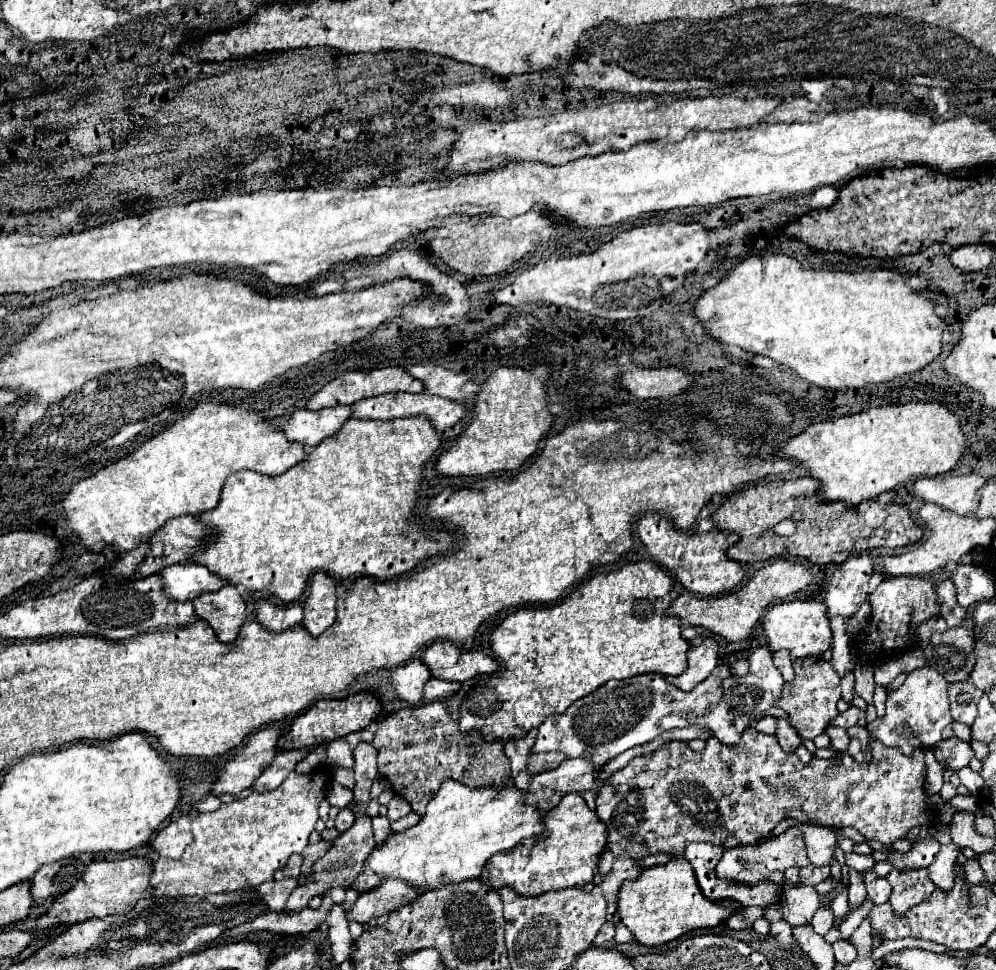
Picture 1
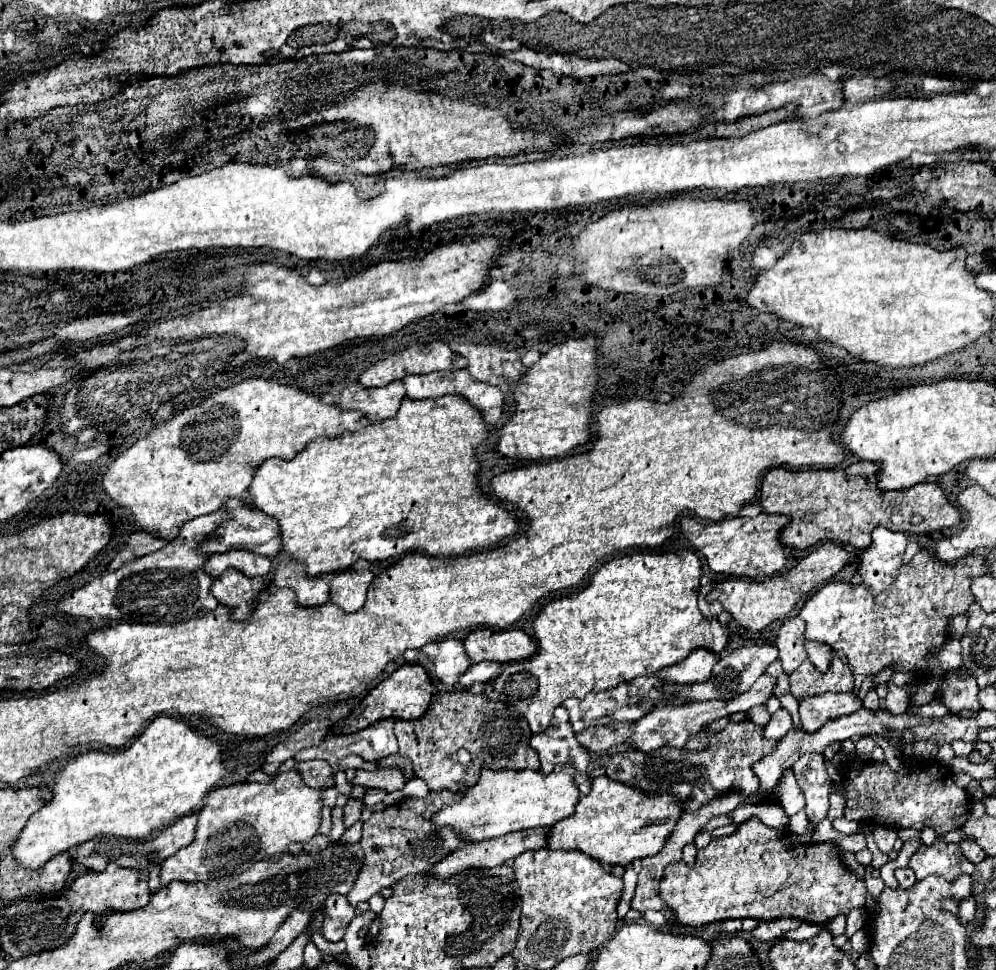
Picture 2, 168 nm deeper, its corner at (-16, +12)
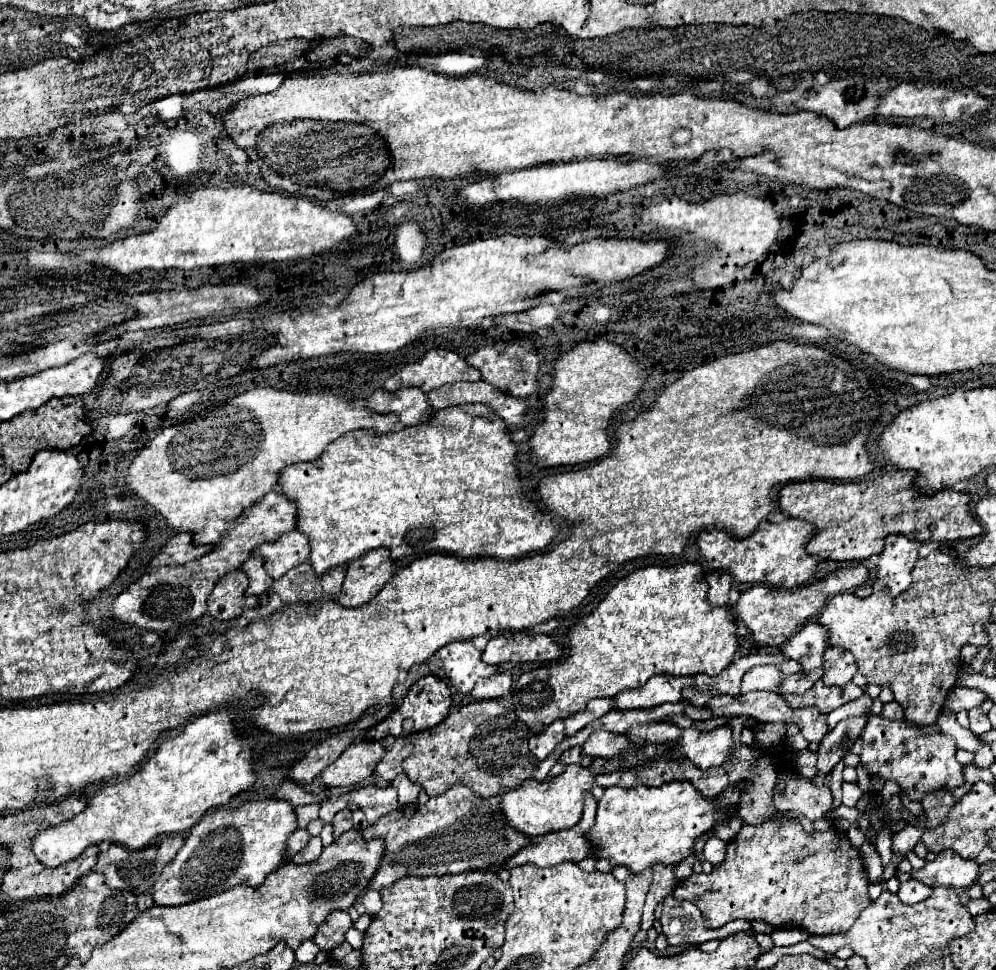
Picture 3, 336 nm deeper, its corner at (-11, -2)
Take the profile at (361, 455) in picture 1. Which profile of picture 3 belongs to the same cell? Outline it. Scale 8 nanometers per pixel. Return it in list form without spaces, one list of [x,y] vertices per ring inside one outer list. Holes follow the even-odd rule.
[[[481,403],[455,405],[455,407],[447,407],[443,411],[435,411],[427,421],[423,421],[415,427],[405,427],[401,431],[393,431],[393,433],[385,433],[385,435],[375,435],[373,431],[371,433],[369,431],[351,431],[351,433],[331,441],[317,461],[293,463],[293,465],[285,467],[279,473],[277,487],[297,507],[297,513],[295,513],[297,531],[301,531],[303,535],[309,537],[309,545],[311,545],[309,563],[317,577],[333,567],[345,565],[351,559],[355,559],[371,549],[383,547],[383,545],[389,549],[393,561],[403,559],[403,557],[421,557],[421,551],[423,551],[423,555],[445,553],[445,555],[455,555],[461,559],[475,559],[475,557],[515,559],[515,557],[523,557],[525,553],[541,551],[557,535],[557,525],[551,521],[551,517],[545,517],[543,513],[539,513],[537,505],[529,503],[529,499],[523,497],[523,489],[519,485],[519,477],[517,477],[517,469],[515,469],[515,453],[517,453],[517,447],[513,445],[509,433],[505,431],[505,423],[487,405],[481,405]]]

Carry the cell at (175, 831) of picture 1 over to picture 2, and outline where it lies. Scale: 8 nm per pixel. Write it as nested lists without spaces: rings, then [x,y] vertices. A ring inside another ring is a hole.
[[[196,813],[182,817],[180,821],[166,825],[156,837],[152,837],[148,841],[124,841],[122,837],[120,839],[118,837],[98,837],[98,839],[92,839],[92,841],[76,847],[72,851],[72,857],[76,857],[74,859],[76,863],[82,863],[82,865],[86,865],[86,869],[94,869],[94,871],[104,871],[108,863],[116,863],[120,867],[130,867],[130,869],[148,869],[152,865],[162,865],[164,859],[168,859],[178,849],[192,843],[194,833],[196,833],[196,821],[198,821]]]

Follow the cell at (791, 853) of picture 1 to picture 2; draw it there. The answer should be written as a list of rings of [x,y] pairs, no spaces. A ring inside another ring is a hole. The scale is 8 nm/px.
[[[806,753],[794,763],[794,773],[802,793],[806,795],[806,813],[816,827],[828,813],[828,795],[832,781],[826,773],[826,761],[822,753]]]

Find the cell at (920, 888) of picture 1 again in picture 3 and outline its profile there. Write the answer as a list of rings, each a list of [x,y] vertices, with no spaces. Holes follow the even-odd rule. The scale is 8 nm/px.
[[[945,849],[935,857],[935,861],[927,863],[919,871],[913,871],[911,877],[925,883],[927,887],[971,887],[979,877],[979,865],[959,857],[951,849]]]

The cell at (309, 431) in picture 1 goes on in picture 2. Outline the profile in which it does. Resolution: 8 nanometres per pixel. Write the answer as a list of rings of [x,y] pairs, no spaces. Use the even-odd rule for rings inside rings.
[[[392,381],[390,385],[376,389],[368,389],[364,385],[354,383],[342,391],[338,405],[342,409],[358,409],[366,413],[368,421],[382,421],[398,413],[400,401],[404,397],[406,393],[402,381]]]

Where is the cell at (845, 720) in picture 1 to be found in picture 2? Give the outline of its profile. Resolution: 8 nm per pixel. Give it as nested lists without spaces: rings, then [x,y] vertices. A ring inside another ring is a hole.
[[[820,693],[816,697],[802,697],[800,717],[806,733],[818,731],[826,721],[838,719],[842,715],[850,715],[860,709],[860,699],[852,693]]]

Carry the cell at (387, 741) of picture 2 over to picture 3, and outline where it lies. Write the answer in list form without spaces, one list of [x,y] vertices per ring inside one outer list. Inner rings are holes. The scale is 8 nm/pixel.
[[[385,737],[375,743],[353,743],[349,745],[327,771],[319,773],[319,779],[331,787],[355,787],[365,783],[373,775],[375,765],[393,745],[393,737]]]

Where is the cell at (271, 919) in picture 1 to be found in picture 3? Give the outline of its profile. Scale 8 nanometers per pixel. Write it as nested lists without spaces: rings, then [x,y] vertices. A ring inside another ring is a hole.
[[[453,785],[445,795],[431,797],[425,805],[403,805],[397,811],[383,815],[375,825],[369,825],[367,829],[361,831],[361,837],[365,841],[381,839],[385,843],[383,859],[369,881],[369,889],[381,891],[383,887],[393,885],[397,879],[413,875],[439,877],[439,875],[457,875],[461,871],[473,869],[499,869],[507,861],[507,857],[511,857],[515,851],[519,851],[529,843],[529,839],[523,839],[523,835],[515,835],[515,831],[507,831],[507,827],[499,823],[499,799],[501,795],[481,799],[465,785]]]

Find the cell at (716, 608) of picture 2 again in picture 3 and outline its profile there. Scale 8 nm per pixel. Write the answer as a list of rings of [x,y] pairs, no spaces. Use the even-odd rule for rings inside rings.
[[[711,571],[705,575],[705,581],[709,585],[709,603],[713,607],[727,605],[729,603],[729,589],[731,589],[731,577],[727,573]]]

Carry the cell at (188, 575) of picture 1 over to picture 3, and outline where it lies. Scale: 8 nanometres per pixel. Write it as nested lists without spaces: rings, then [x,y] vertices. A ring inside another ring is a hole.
[[[247,559],[241,567],[239,567],[247,579],[249,579],[249,587],[245,591],[245,595],[261,595],[267,587],[271,587],[271,577],[267,575],[267,571],[263,569],[263,559]]]

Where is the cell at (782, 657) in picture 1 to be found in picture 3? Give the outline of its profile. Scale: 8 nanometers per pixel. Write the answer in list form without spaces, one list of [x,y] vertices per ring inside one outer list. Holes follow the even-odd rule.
[[[829,647],[823,653],[823,677],[821,681],[831,685],[847,685],[851,677],[855,675],[855,659],[849,651],[843,651],[841,647]]]

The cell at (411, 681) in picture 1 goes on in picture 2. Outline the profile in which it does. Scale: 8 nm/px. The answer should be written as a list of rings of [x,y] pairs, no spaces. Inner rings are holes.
[[[446,637],[440,641],[440,653],[434,659],[434,675],[444,685],[454,685],[468,667],[472,659],[464,653],[464,641]]]

